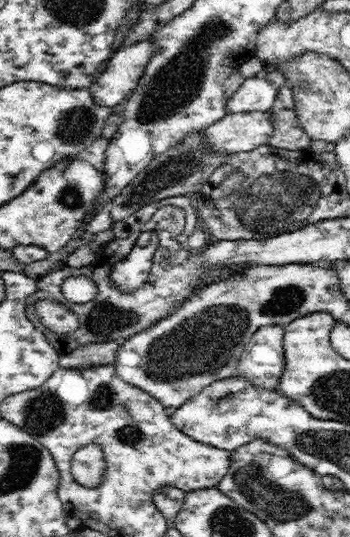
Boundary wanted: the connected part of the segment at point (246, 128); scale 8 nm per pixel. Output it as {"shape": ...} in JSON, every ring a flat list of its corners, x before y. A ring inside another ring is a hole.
{"shape":[[263,111,227,113,205,129,204,146,214,152,230,155,266,144,272,133,268,115,270,112]]}

